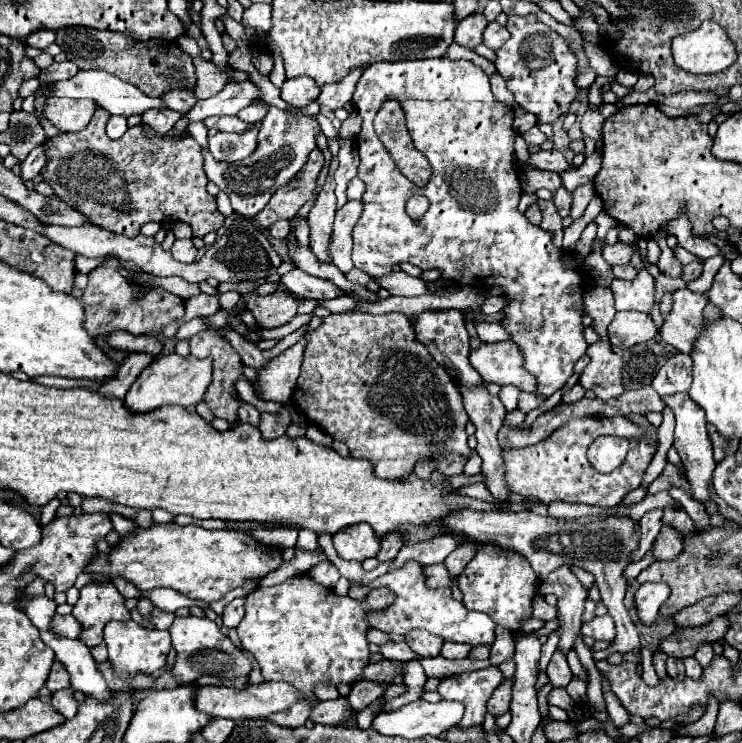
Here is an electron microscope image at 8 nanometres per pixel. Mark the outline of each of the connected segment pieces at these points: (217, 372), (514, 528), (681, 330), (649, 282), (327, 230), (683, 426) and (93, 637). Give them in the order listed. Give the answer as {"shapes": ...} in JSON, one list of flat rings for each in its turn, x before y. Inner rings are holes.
{"shapes":[[[198,332,196,336,192,336,190,340,190,352,196,356,196,358,206,358,206,356,212,356,214,358,214,376,212,376,212,382,204,394,204,402,208,406,212,406,212,414,216,418,224,418,228,420,230,424,234,424,238,420,238,400,234,400,234,384,238,380,238,376,242,376,242,360,238,356,238,352,216,332]],[[458,510,448,520,448,528,452,532,464,532,468,538,476,538,478,542,496,542,502,548,510,546,512,550,520,552,532,564,536,576,544,580,552,570,560,566,580,566,594,574,596,584,600,588,600,596,608,614,616,622,616,642,602,652,594,652,594,660,606,660,614,652,630,652,640,650,640,638,634,622,630,620,624,608,624,592,626,592,626,578,624,568,632,562,630,554,640,544,640,524,630,516,622,514,600,514,600,516,582,516,576,520,556,520,552,516,538,516,534,512,476,512,476,510],[592,538,600,538,600,544,606,544,606,554,600,554,592,546]],[[685,288,674,292,672,300,674,304,660,326,660,336,678,352,690,354,692,340,700,334,704,324,702,310,708,298,704,298,704,294,694,294]],[[638,252,634,254,632,264,640,270,634,280,612,280,610,284,616,310,638,310,650,314,654,306,654,278,642,266]],[[332,156,326,182,324,182,310,214,308,214,310,248,316,254,316,258,322,262,332,262,330,254,328,254,328,244,330,244,334,212,336,212,336,194,334,194,334,188,336,188,334,172,336,172,336,168,338,168,338,156]],[[680,392,680,394,670,394,670,396,662,396,662,402,674,412,676,416,676,434,674,434,674,448,678,450,684,468,686,468,686,476,688,482,692,486,694,498,698,502,706,502,710,500,710,484,712,484,712,472,714,472,714,458,712,458,712,442,708,438,706,432,706,418,704,418,704,410,700,410,700,406,696,406,696,402,690,400,688,392]],[[92,582,80,590,80,600,72,610,72,616,78,618,82,626,78,640,88,648,94,648,102,642,104,624,118,618,130,618,130,612,124,606,124,596,112,586,112,582]]]}

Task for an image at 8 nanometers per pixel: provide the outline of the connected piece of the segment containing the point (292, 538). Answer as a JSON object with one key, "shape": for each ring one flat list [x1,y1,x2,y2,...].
{"shape":[[259,528,250,533,258,542,266,546,276,546,282,548,295,547,298,537,297,529,265,529]]}

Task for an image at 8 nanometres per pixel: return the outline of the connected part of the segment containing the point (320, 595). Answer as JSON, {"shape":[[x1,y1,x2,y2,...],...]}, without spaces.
{"shape":[[308,574,288,578,284,584,272,588,256,588,246,596,246,616,240,622,238,636,246,650,250,650,262,666,266,680,284,680,292,684,300,694,310,696,316,684,354,684,362,678,362,670,368,664,368,624,364,620,366,612,382,610,392,604,394,594,388,588,378,588,368,594,364,602,356,602,348,596,336,596,334,590,328,590,316,584]]}

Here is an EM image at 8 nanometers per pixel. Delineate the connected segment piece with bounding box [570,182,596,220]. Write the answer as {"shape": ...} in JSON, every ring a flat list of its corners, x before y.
{"shape":[[588,182,588,184,582,184,582,186,578,186,578,188,572,192,572,196,574,196,574,204,572,204,570,216,576,220,576,218,580,218,580,216,584,214,584,210,586,210,588,202,590,202,590,200,596,196,594,184,592,184,592,182]]}

